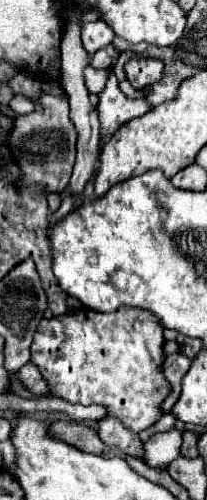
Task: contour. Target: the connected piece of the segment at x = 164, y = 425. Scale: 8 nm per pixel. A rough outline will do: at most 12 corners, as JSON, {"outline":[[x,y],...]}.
{"outline":[[166,412],[154,426],[140,434],[142,442],[158,432],[174,430],[178,418]]}

